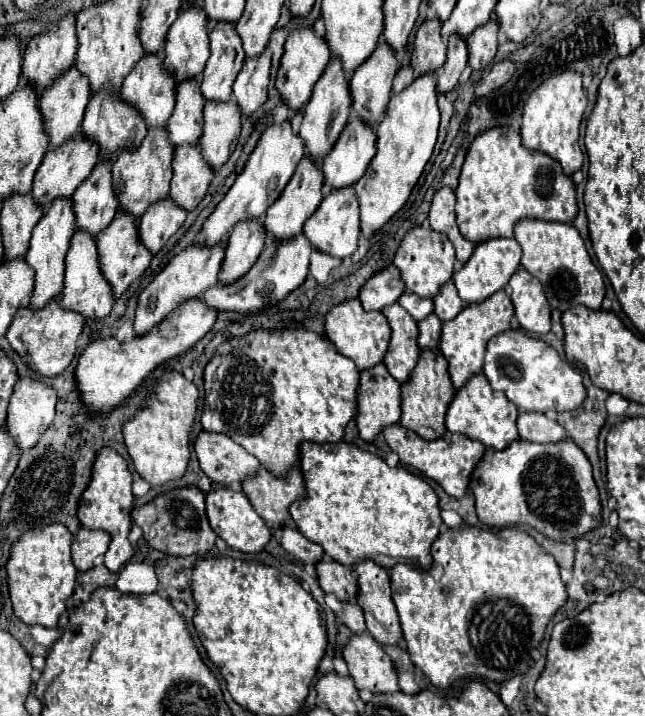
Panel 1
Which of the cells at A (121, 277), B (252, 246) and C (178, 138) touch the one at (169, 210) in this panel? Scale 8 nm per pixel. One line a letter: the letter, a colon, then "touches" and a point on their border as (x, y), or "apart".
A: touches (141, 241)
B: apart
C: apart

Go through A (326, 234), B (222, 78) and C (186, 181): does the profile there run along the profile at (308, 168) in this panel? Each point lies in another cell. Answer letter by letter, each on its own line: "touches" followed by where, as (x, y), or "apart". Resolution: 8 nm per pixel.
A: touches (311, 214)
B: apart
C: apart

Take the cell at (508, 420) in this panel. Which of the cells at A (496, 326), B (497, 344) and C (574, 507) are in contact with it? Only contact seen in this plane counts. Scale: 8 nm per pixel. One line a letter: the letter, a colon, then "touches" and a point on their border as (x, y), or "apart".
A: touches (470, 381)
B: touches (500, 391)
C: touches (503, 449)

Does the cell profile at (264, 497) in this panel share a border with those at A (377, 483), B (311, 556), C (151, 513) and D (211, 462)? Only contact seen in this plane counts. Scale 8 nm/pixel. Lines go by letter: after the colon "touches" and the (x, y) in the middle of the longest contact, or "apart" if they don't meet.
A: touches (301, 498)
B: touches (284, 525)
C: apart
D: touches (254, 475)

